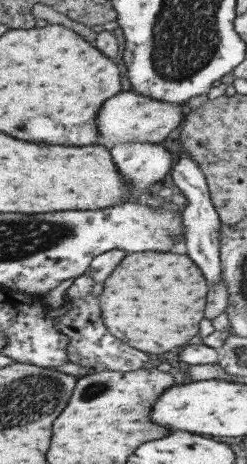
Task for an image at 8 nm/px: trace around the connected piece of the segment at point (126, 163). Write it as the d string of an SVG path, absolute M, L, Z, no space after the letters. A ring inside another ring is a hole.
M121 142L109 151L125 182L133 186L124 202L136 200L148 186L162 180L173 166L172 152L163 142Z

